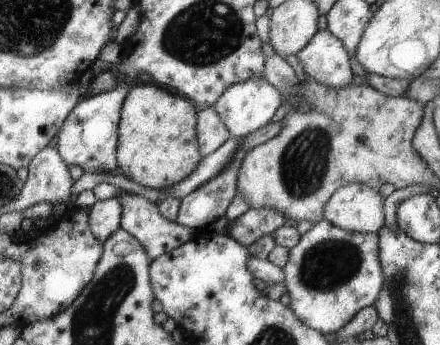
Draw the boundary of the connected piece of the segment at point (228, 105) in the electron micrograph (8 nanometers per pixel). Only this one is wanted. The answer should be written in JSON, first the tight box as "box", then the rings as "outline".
{"box":[213,78,281,137],"outline":[[[263,78],[245,79],[231,84],[213,103],[213,107],[231,136],[244,137],[248,133],[269,123],[277,107],[281,105],[281,96],[275,87],[271,87]]]}

